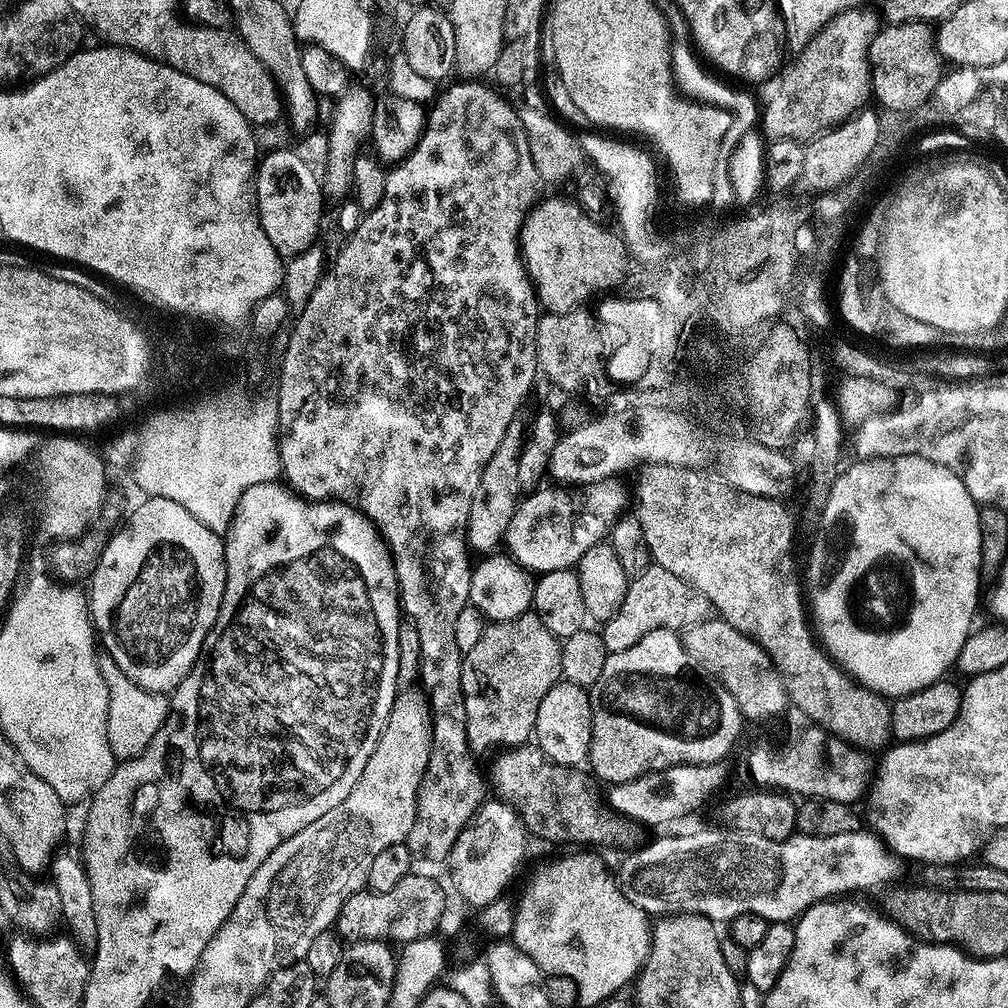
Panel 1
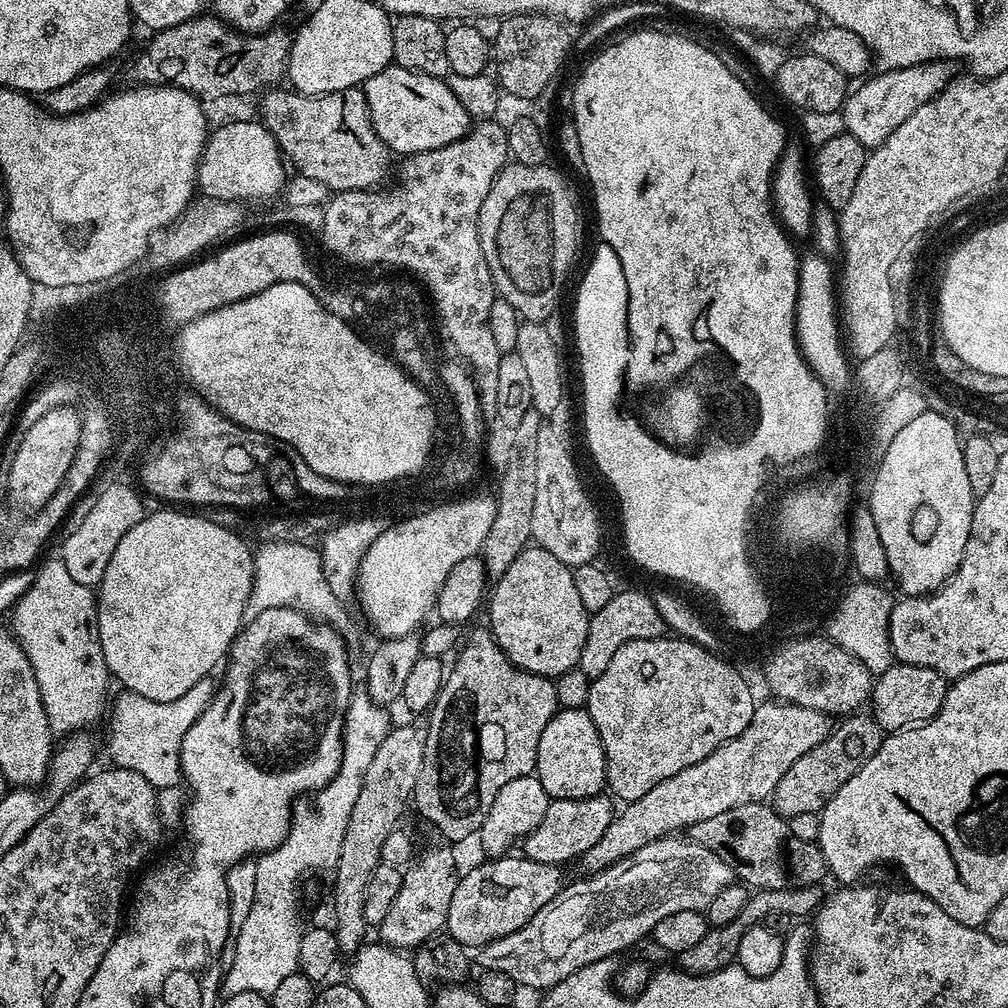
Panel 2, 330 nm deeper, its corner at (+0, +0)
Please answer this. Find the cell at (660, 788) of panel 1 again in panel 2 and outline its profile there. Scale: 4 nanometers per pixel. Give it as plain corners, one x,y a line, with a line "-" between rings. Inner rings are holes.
604,794
587,796
581,800
552,800
542,822
538,822
533,832
524,837
523,855
530,860
557,866
564,866
567,860
575,861
586,854
586,850
590,850
590,846
594,846
594,842
598,842
602,834
606,834
606,826
610,826
614,815
611,803
613,801

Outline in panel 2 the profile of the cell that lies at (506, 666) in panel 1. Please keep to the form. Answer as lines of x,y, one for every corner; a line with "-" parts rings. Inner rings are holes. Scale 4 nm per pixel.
491,631
476,632
466,640
455,653
456,661
447,669
444,685
430,709
432,717
427,717
424,764
414,793
417,810
448,840
460,840
471,832
473,835
486,818
498,790
502,790
506,782
514,782
514,778
535,773
538,738
542,738
546,722
558,711
555,683
549,677
519,668
502,651

